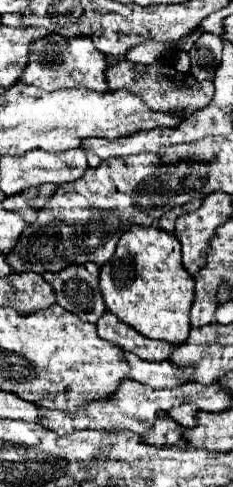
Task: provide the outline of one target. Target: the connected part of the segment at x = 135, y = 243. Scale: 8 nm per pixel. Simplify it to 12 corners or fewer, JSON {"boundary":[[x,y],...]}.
{"boundary":[[130,226],[100,268],[106,308],[180,344],[194,280],[178,238]]}

